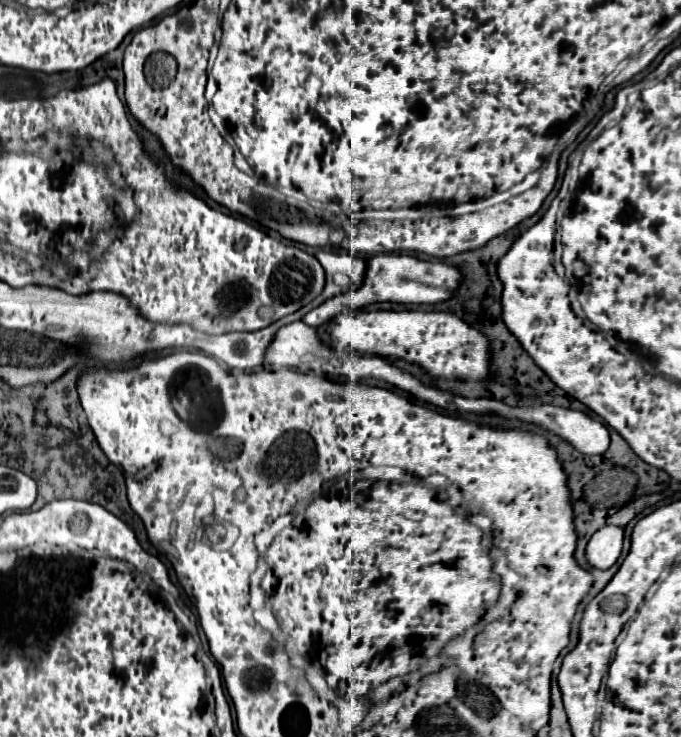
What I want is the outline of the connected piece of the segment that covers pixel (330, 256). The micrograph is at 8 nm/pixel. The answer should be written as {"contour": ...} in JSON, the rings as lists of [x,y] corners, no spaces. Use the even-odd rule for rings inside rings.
{"contour":[[[321,249],[315,255],[325,269],[325,289],[321,293],[323,299],[329,299],[343,291],[353,291],[361,285],[365,275],[365,259],[359,255],[353,255],[349,251],[333,251],[333,249]]]}

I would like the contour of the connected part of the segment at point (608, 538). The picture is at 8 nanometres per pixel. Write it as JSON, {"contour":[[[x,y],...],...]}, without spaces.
{"contour":[[[605,525],[601,527],[585,547],[585,559],[595,569],[609,569],[621,555],[623,529]]]}

